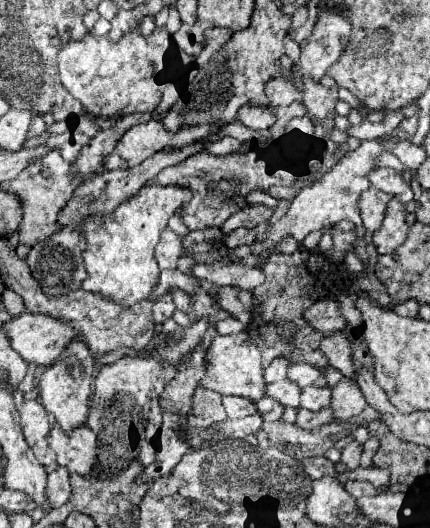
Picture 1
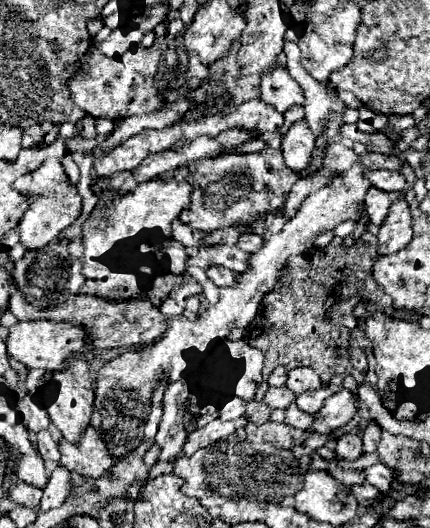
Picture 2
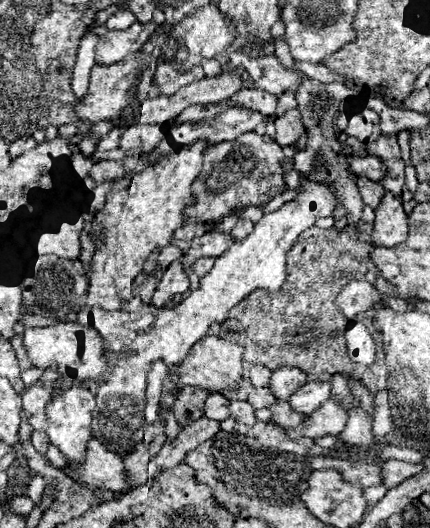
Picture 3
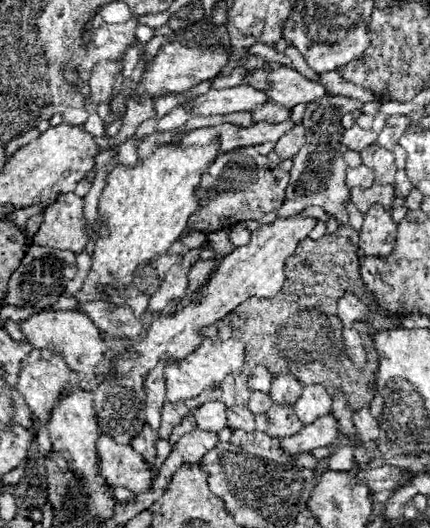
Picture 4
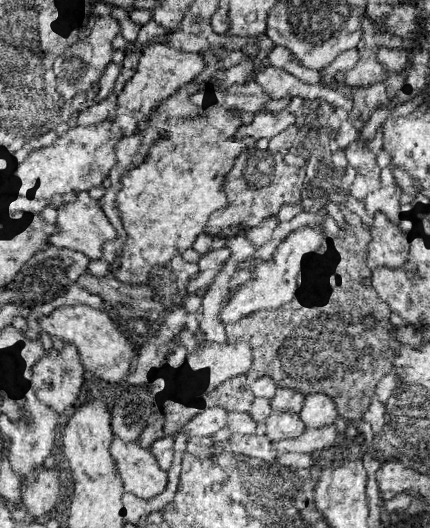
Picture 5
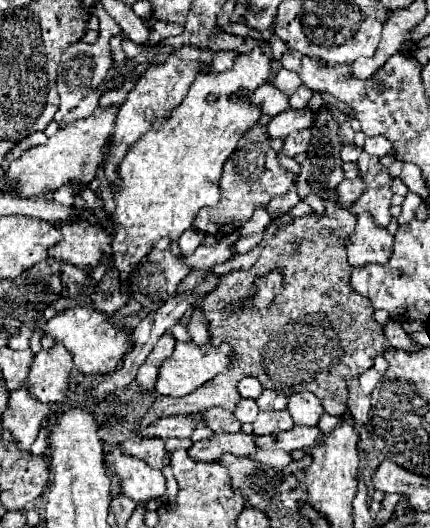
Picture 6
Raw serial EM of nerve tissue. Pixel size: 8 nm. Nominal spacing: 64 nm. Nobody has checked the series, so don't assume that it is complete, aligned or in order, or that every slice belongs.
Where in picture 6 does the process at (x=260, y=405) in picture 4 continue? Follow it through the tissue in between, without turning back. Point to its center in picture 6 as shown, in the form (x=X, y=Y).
(x=247, y=412)

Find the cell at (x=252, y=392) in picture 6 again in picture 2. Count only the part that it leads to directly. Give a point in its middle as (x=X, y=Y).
(x=278, y=375)

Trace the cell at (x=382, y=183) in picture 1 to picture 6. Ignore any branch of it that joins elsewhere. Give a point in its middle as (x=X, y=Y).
(x=349, y=192)

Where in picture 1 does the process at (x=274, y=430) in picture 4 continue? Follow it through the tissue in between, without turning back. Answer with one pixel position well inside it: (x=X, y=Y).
(x=309, y=421)

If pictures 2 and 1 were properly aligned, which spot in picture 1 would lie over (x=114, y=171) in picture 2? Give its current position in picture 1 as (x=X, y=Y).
(x=117, y=168)

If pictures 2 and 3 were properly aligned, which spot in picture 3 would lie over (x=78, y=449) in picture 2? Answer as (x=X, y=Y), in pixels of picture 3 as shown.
(x=75, y=456)

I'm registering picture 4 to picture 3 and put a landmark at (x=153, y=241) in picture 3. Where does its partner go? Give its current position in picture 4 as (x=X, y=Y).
(x=151, y=247)

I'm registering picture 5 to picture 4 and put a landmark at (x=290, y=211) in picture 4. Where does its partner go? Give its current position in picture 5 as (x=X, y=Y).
(x=305, y=213)

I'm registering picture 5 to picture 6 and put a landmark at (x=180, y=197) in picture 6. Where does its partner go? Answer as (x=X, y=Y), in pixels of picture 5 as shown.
(x=192, y=202)

